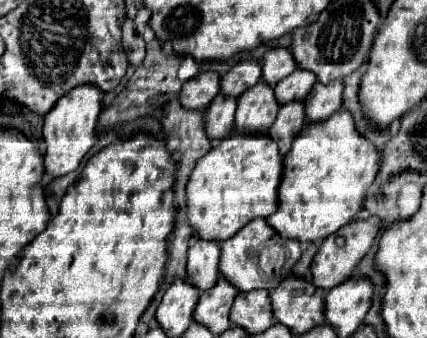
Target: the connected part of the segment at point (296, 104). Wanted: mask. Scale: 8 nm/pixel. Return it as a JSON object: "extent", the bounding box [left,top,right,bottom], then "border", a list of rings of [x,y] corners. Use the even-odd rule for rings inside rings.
{"extent":[270,101,306,155],"border":[[[292,101],[292,103],[286,103],[280,107],[280,113],[270,129],[270,137],[278,143],[282,155],[288,153],[288,149],[292,147],[292,141],[296,139],[296,133],[300,133],[304,123],[306,123],[306,119],[304,119],[302,101]]]}

